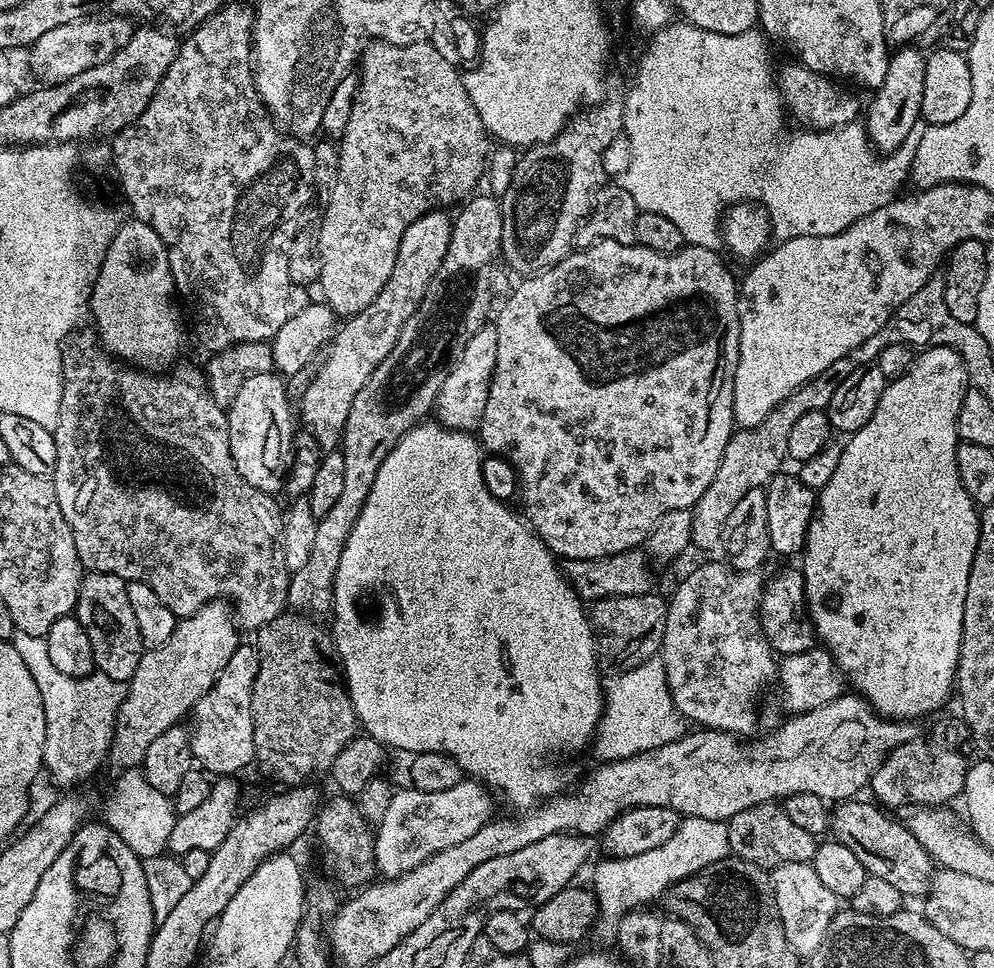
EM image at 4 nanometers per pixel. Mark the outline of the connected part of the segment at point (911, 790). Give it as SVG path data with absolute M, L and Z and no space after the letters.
M963 719L940 720L929 732L921 731L910 742L902 742L878 766L872 776L870 792L873 792L875 803L885 809L919 806L934 808L951 805L951 800L964 791L966 774L970 767L964 761L960 747L969 739L968 727Z

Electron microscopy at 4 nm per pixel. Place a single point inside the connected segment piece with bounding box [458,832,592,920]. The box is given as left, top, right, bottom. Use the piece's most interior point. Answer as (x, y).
(509, 883)

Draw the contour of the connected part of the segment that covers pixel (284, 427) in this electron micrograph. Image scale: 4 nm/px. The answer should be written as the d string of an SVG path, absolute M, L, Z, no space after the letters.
M275 371L254 374L242 382L226 408L234 466L238 466L238 474L242 474L250 486L269 494L285 491L294 451L294 408L288 405L288 392L283 382Z

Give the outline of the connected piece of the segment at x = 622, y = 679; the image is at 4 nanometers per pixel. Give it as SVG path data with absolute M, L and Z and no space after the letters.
M659 655L634 666L634 670L609 675L602 687L604 714L596 728L594 744L597 754L604 756L600 758L605 761L625 760L685 736L686 724L672 701L666 682L666 666Z

